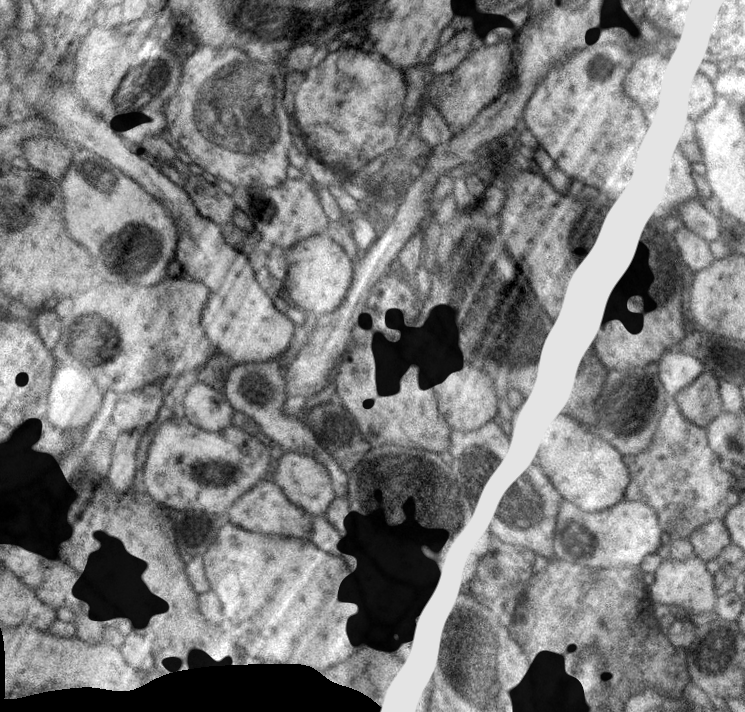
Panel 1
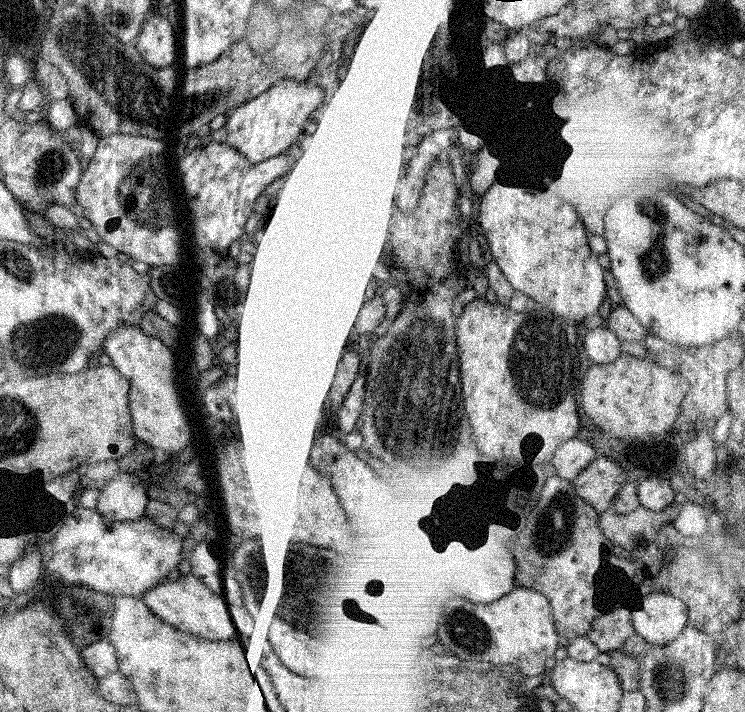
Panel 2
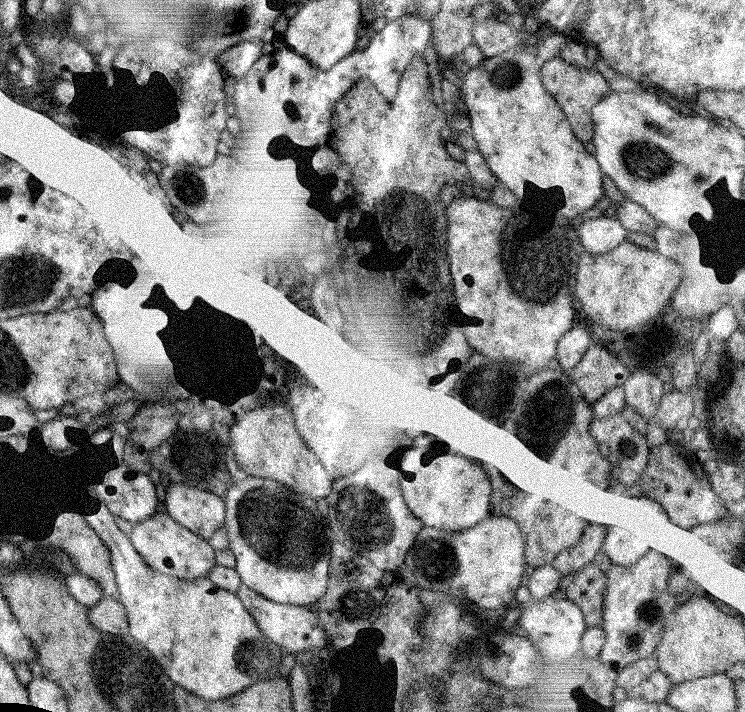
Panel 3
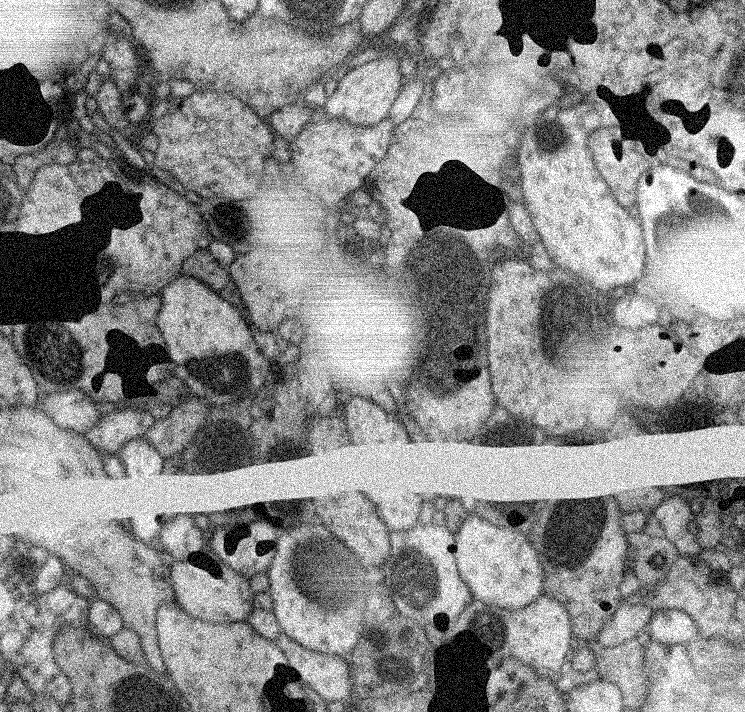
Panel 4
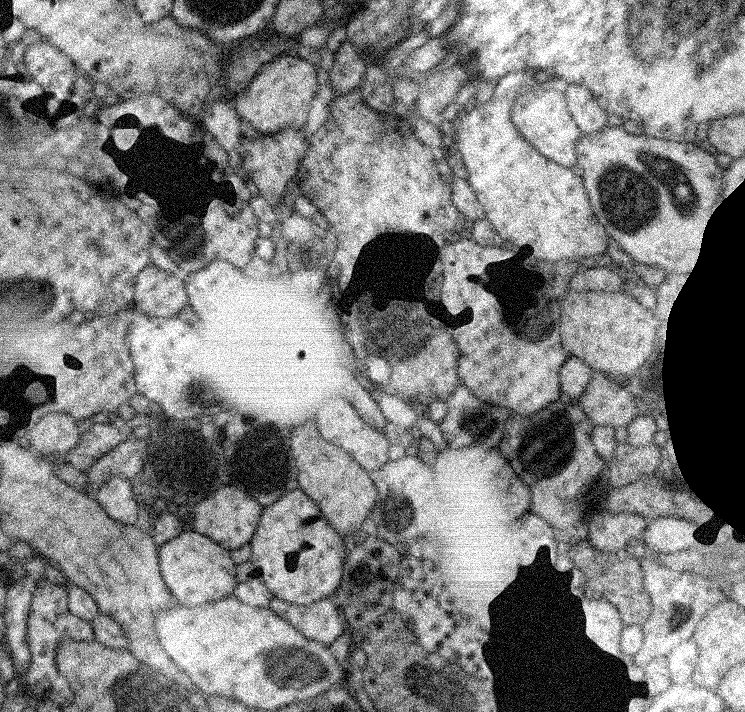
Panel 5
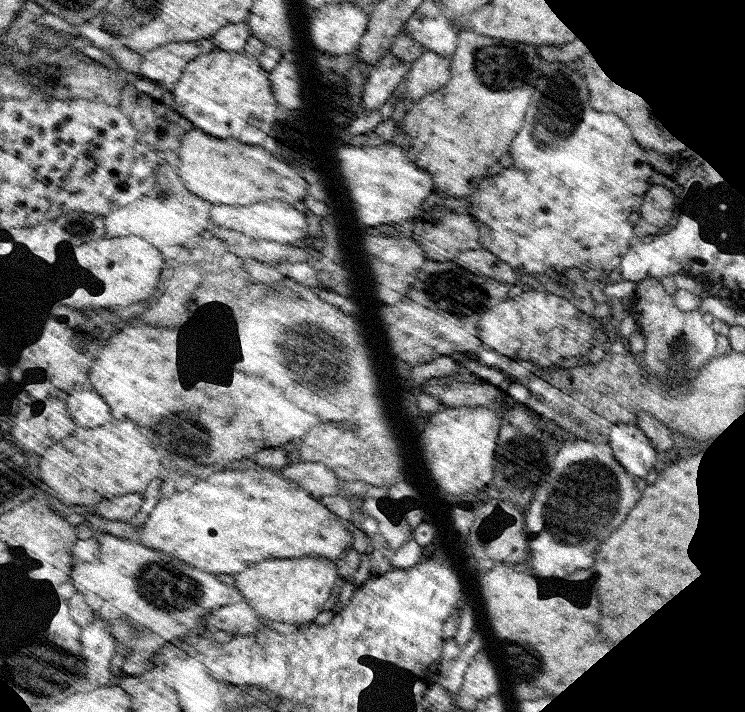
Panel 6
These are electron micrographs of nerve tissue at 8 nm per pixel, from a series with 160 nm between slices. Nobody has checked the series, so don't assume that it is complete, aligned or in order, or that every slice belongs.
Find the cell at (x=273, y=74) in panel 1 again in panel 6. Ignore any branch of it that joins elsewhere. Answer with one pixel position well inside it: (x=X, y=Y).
(x=534, y=326)

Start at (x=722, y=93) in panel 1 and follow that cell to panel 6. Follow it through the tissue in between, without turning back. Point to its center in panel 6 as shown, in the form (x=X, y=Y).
(x=147, y=599)

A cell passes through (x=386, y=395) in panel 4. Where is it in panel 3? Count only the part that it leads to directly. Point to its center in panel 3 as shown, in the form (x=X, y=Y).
(x=325, y=301)

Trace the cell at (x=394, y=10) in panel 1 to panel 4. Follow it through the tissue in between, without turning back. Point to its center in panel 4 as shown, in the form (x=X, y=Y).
(x=366, y=93)

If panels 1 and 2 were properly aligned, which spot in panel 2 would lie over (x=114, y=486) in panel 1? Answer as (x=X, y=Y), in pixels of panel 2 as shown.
(x=16, y=570)

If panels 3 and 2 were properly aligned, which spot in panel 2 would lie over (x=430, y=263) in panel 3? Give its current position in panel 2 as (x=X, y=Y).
(x=442, y=373)

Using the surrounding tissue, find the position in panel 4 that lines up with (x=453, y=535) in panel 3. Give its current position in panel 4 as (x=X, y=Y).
(x=501, y=612)

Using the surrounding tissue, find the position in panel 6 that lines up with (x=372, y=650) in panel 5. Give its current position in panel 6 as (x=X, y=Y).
(x=97, y=70)

